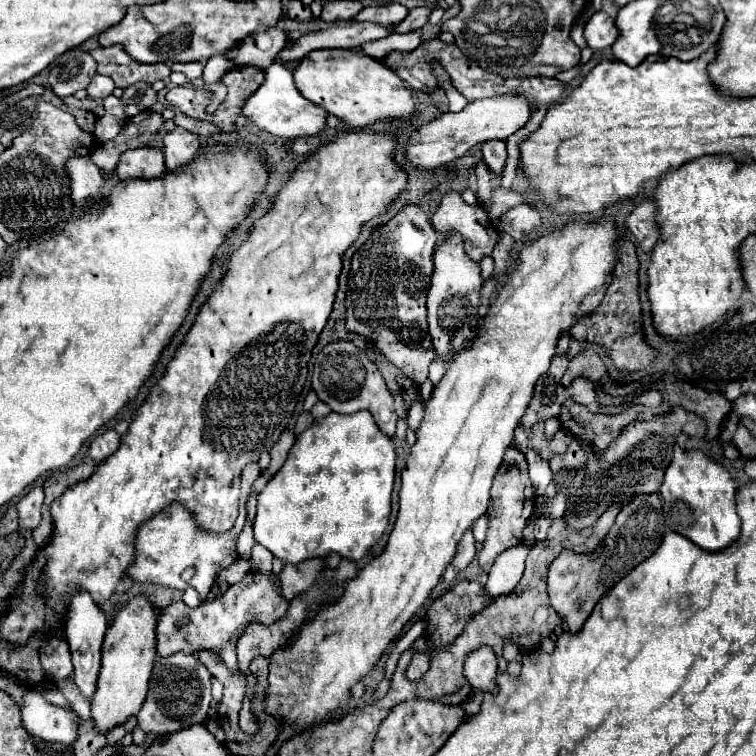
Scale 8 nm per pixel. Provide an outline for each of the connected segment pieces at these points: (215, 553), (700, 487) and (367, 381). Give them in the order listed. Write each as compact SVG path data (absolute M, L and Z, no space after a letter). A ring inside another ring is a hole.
M258 462L248 464L242 470L242 496L240 496L239 501L238 517L236 524L224 534L204 532L204 528L200 528L196 524L196 518L188 510L168 512L164 508L158 516L154 516L152 520L142 524L138 528L138 534L136 534L136 558L134 558L132 566L128 568L128 576L132 580L138 580L138 582L148 580L148 582L170 586L176 590L186 590L188 586L192 586L198 590L200 598L206 600L206 596L208 596L208 592L216 580L218 568L226 568L238 558L236 556L236 538L238 538L242 524L246 520L244 504L246 504L250 486L258 474L260 474ZM188 570L192 576L188 576Z
M674 448L674 458L664 472L660 484L660 498L664 502L664 518L672 532L678 532L708 552L718 552L732 544L740 532L740 518L736 514L734 480L728 470L708 458L700 450Z
M346 340L330 342L318 352L316 362L314 362L312 388L316 390L318 398L322 402L326 402L338 414L354 414L362 408L370 410L378 428L384 434L394 436L398 416L394 412L392 394L390 394L384 378L380 376L380 370L376 368L376 364L354 342L346 342Z

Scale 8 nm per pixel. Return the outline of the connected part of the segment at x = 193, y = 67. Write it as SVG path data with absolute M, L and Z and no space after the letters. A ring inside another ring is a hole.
M190 62L190 64L174 64L172 70L184 72L186 78L190 78L190 80L196 80L198 76L202 76L202 64L198 64L198 62Z

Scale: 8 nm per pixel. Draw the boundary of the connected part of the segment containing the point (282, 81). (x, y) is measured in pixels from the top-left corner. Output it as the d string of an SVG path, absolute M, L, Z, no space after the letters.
M280 62L270 64L264 70L264 84L246 100L242 112L246 118L250 118L258 128L280 136L280 138L300 138L300 136L314 136L324 130L328 112L308 98L302 96L302 92L294 84L294 74L290 68L286 68Z

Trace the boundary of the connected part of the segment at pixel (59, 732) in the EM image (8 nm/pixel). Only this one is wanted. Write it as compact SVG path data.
M34 690L24 696L22 724L26 732L38 740L70 744L78 738L78 712L54 706Z

